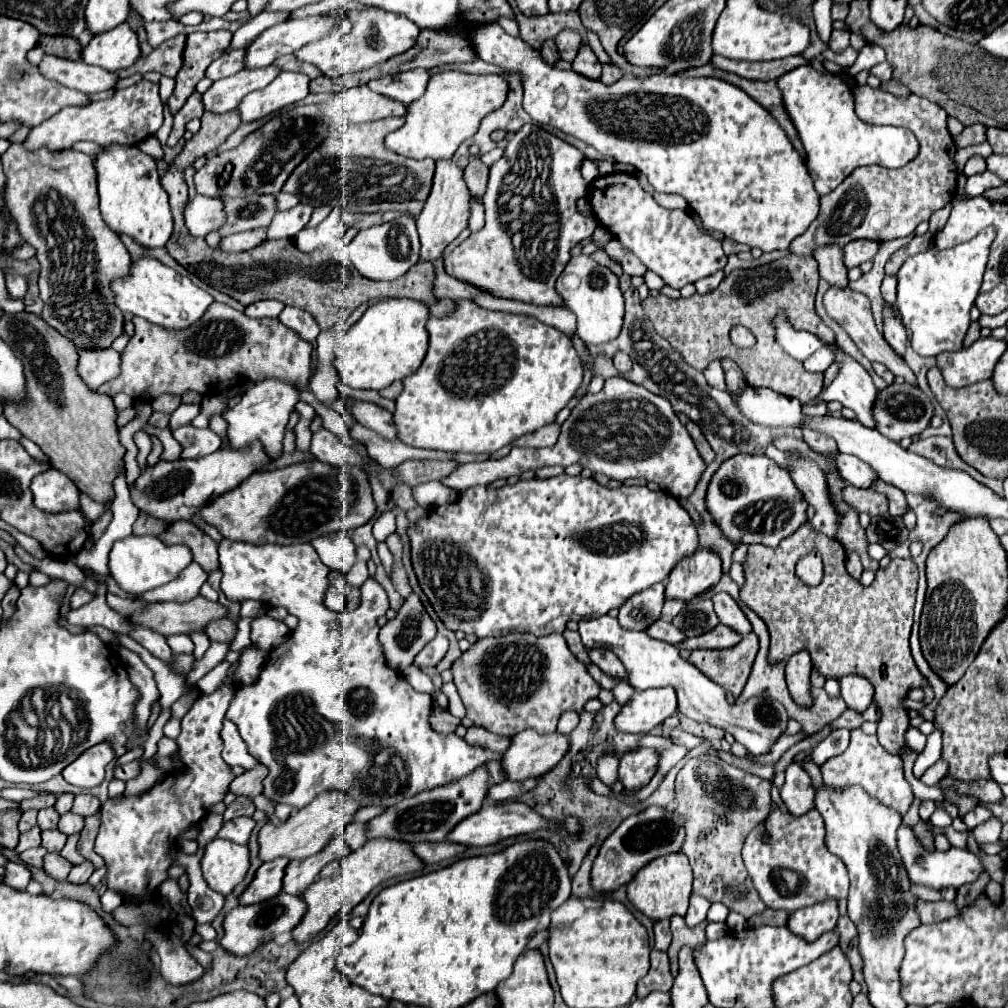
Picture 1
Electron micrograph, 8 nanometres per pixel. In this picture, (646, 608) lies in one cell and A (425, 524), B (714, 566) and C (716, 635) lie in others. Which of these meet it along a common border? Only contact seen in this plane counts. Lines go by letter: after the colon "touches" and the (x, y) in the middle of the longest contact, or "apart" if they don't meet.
A: touches (641, 591)
B: touches (664, 590)
C: apart

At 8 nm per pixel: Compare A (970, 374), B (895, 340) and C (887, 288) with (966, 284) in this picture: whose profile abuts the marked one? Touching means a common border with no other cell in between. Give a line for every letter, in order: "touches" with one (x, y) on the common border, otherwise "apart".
A: touches (950, 351)
B: touches (905, 329)
C: touches (895, 289)

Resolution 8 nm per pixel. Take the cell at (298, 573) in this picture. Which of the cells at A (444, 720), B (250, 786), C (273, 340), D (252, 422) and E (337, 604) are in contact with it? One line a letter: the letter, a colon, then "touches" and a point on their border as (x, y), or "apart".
A: touches (434, 728)
B: touches (266, 775)
C: apart
D: apart
E: touches (328, 608)

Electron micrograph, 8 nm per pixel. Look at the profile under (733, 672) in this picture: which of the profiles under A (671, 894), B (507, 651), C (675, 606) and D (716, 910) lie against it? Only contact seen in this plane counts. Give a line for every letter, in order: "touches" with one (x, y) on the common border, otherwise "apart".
A: apart
B: apart
C: apart
D: apart

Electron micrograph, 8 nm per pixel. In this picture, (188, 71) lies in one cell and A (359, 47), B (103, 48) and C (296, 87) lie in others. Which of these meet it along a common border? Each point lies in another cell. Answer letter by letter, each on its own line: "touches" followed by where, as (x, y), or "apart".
A: apart
B: apart
C: apart

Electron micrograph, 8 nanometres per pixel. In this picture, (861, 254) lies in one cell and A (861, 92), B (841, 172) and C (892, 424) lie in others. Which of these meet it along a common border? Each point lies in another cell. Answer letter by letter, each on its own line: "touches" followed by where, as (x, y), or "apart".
A: touches (860, 238)
B: apart
C: apart

